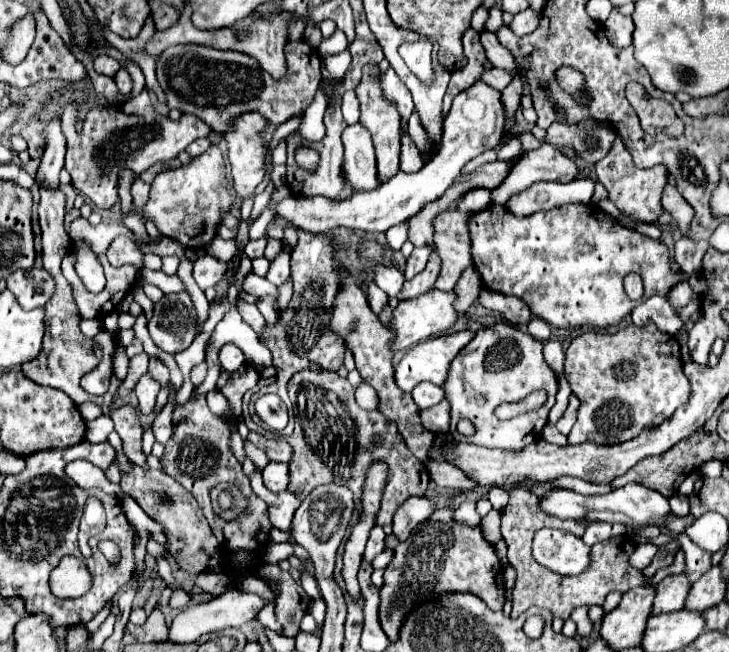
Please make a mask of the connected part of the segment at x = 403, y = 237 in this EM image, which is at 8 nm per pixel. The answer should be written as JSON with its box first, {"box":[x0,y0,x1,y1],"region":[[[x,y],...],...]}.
{"box":[385,221,409,251],"region":[[[407,221],[391,227],[391,229],[385,233],[385,235],[387,235],[387,247],[389,247],[391,251],[399,251],[401,245],[407,241],[407,233],[409,233],[409,223],[407,223]]]}

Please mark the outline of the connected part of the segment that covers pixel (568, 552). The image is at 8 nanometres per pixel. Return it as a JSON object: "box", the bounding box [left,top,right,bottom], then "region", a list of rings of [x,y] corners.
{"box":[533,529,591,575],"region":[[[541,529],[533,539],[533,557],[559,575],[579,575],[591,565],[591,547],[573,533]]]}

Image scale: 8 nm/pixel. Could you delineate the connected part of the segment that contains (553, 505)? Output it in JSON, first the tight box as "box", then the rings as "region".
{"box":[541,483,671,527],"region":[[[629,483],[607,495],[579,495],[569,489],[553,489],[541,499],[541,509],[545,513],[561,517],[561,519],[573,517],[583,523],[611,521],[611,523],[625,523],[629,527],[649,527],[649,525],[663,527],[667,515],[671,513],[669,501],[663,499],[663,495],[655,495],[655,491],[651,491],[643,485],[637,485],[637,483]]]}

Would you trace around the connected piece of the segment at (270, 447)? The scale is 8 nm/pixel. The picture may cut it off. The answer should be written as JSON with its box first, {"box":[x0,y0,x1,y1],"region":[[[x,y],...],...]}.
{"box":[249,433,291,463],"region":[[[251,433],[249,439],[251,439],[259,449],[263,449],[271,461],[289,463],[289,459],[291,459],[291,447],[289,447],[287,441],[281,441],[281,439],[265,439],[265,437],[257,435],[257,433]]]}

